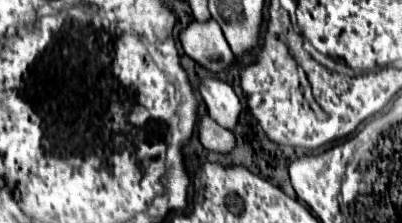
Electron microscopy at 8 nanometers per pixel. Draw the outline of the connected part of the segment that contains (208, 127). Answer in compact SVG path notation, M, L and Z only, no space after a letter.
M200 116L198 118L198 138L206 150L218 150L218 152L230 152L236 146L236 138L230 130L220 128L220 124L214 124L210 116Z

